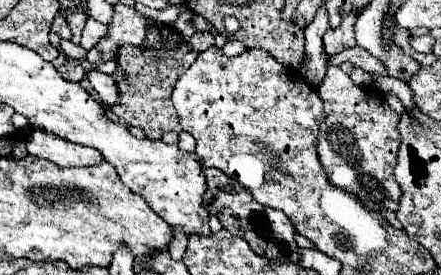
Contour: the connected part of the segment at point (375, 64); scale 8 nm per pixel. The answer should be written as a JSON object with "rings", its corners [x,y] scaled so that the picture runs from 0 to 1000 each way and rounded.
{"rings":[[[814,167],[782,178],[773,193],[751,204],[744,236],[769,240],[785,222],[796,225],[805,240],[814,240],[841,273],[850,265],[878,276],[878,262],[864,222]]]}

